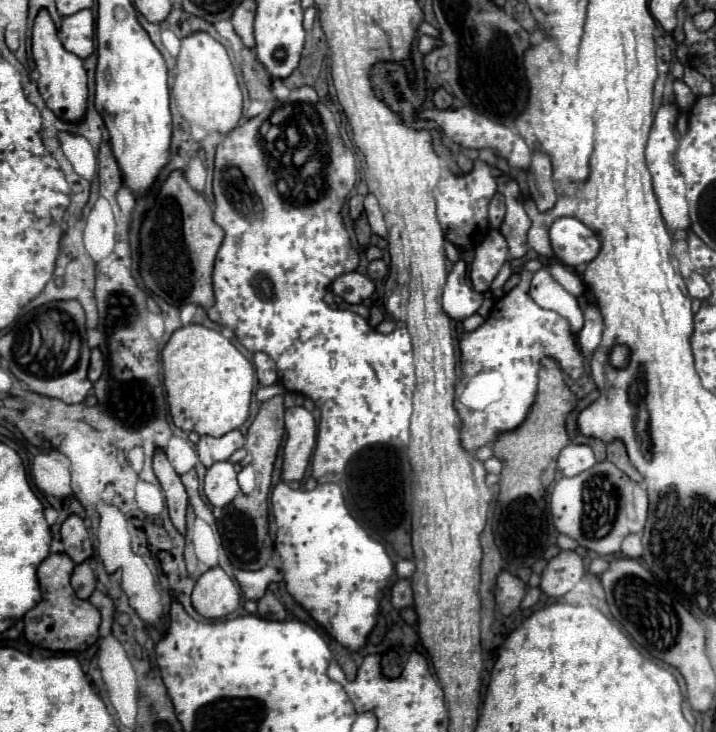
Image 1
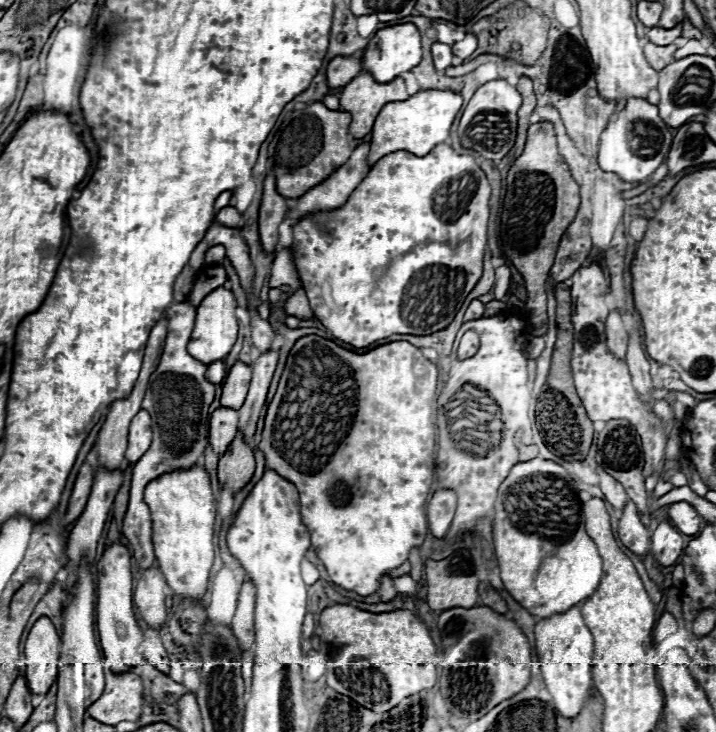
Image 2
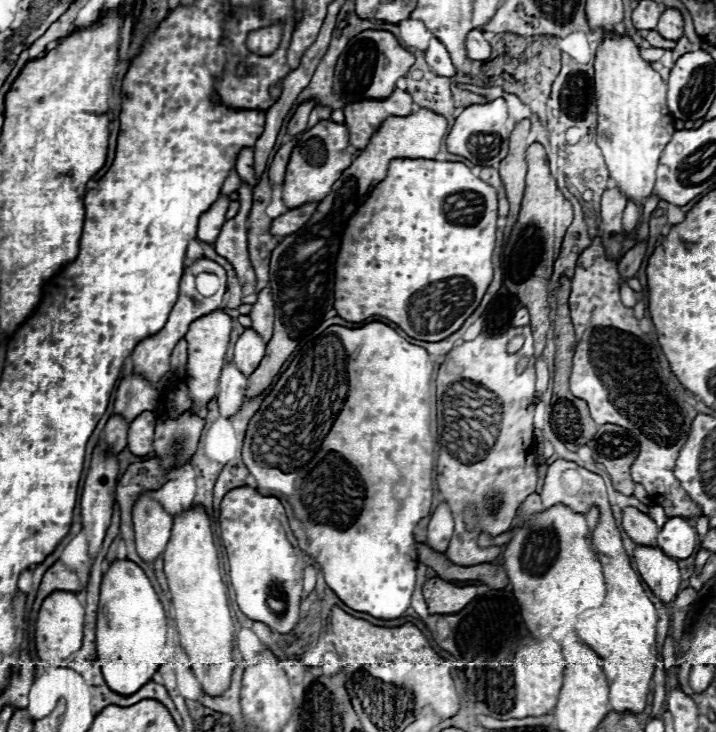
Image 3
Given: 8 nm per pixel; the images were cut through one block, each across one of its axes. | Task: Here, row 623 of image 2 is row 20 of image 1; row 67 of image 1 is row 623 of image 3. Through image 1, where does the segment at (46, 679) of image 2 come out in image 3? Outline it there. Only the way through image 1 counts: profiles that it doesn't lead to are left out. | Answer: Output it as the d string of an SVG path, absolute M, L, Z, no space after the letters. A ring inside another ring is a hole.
M56 592L56 596L48 596L48 600L44 600L40 608L34 634L40 664L44 666L70 664L72 656L82 646L82 626L84 626L84 606L80 604L74 592Z

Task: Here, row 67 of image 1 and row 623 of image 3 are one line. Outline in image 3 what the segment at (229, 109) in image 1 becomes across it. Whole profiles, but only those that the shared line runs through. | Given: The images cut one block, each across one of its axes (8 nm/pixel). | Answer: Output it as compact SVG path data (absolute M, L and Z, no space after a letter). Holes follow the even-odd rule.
M192 506L174 518L172 538L162 556L182 648L202 690L208 696L220 696L220 692L228 688L232 676L234 624L228 608L226 584L222 582L220 574L214 536L210 530L210 518L202 506Z

